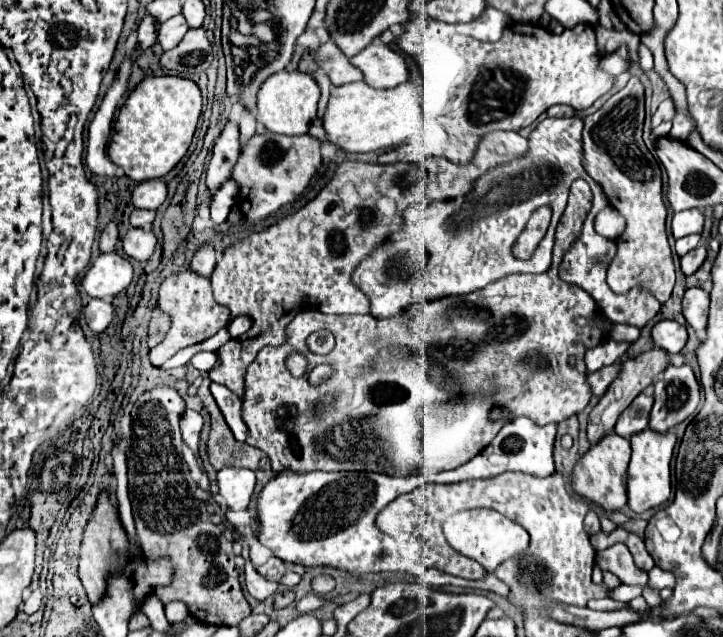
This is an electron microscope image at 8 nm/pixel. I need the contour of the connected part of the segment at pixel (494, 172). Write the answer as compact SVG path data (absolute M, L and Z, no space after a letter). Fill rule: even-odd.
M546 118L542 120L530 134L530 150L522 156L522 158L516 158L514 162L508 162L504 166L496 166L492 170L488 170L484 176L480 176L476 182L474 182L474 190L466 196L458 196L458 198L452 198L452 200L444 200L444 202L424 202L424 204L414 204L406 210L404 214L404 228L400 234L392 234L384 246L380 246L376 250L376 254L372 254L368 260L364 260L352 274L352 282L356 282L358 288L362 288L362 292L370 298L370 314L376 316L376 318L388 318L388 316L396 316L402 312L402 308L406 304L412 304L414 302L414 286L418 280L424 278L424 266L428 264L428 254L432 254L436 250L436 244L428 242L428 238L436 238L438 236L446 236L446 254L448 254L448 294L470 294L474 290L480 290L508 274L520 274L520 272L546 272L552 264L552 248L554 248L554 234L556 234L556 224L566 208L566 198L568 198L568 192L570 192L570 184L578 178L584 178L590 186L592 186L592 194L594 194L594 206L592 210L588 212L588 218L594 220L596 214L600 210L604 210L608 206L608 198L602 190L600 184L596 184L588 172L584 170L584 148L582 148L582 120L580 118ZM502 190L512 190L514 194L512 196L506 196L502 198ZM522 204L528 204L528 206L554 206L552 210L552 222L550 222L550 228L546 232L546 236L540 240L540 244L536 246L532 258L528 260L518 260L514 254L512 254L512 248L516 244L516 238L512 236L500 236L500 240L488 240L490 232L494 234L494 224L498 222L506 222L512 218L514 222L514 210L518 212L518 208L510 208L512 210L512 216L500 216L500 218L494 218L488 214L488 206L522 206Z

